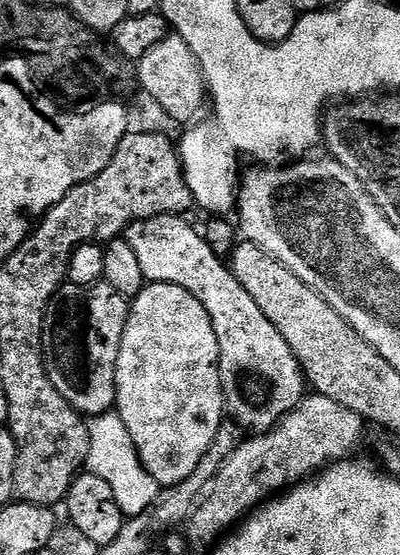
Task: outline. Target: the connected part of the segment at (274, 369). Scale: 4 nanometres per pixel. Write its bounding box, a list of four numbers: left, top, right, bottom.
[124,214,307,436]

